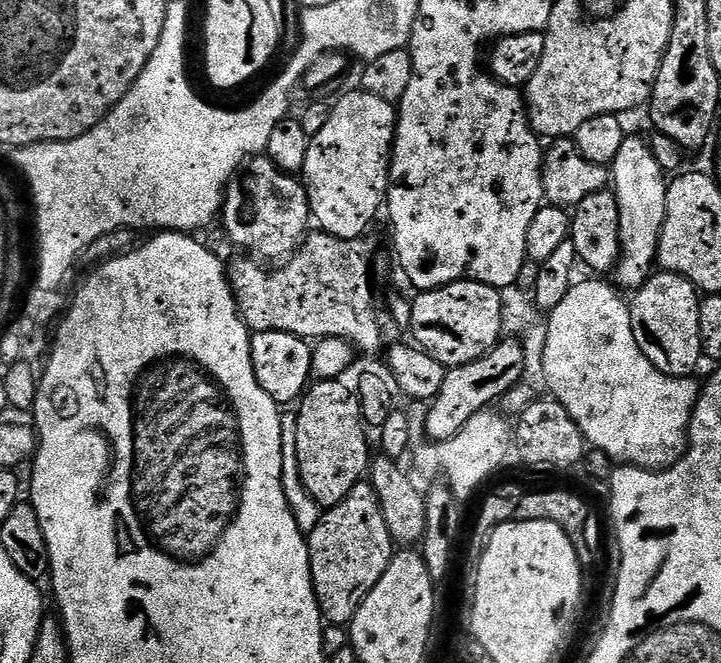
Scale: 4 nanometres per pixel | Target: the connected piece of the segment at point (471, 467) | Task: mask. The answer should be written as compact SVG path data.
M416 402L411 407L407 409L410 438L415 445L410 452L411 459L425 464L432 472L440 471L439 475L457 501L464 502L470 499L496 471L504 466L503 458L508 446L513 443L514 432L509 421L499 411L485 410L474 414L470 422L466 422L464 429L454 438L428 443L425 442L424 434L425 405Z

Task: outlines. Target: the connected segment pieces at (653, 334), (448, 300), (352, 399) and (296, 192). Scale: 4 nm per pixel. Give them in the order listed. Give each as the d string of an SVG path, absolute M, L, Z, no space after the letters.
M657 271L649 276L631 297L632 325L638 346L658 370L667 376L687 376L695 373L696 363L702 360L698 334L698 310L701 293L686 278L673 272Z
M459 280L420 292L417 297L411 301L411 339L445 369L474 362L500 343L503 333L500 289L473 280Z
M337 378L309 383L295 409L297 416L297 464L301 481L314 502L324 510L333 508L335 504L342 502L350 494L350 490L354 490L354 486L365 479L370 468L367 436L369 433L360 416L360 404L356 400L355 391L349 385L347 388L343 384L344 382L343 379Z
M261 154L258 156L253 156L239 172L233 176L232 180L229 181L227 188L224 190L224 202L222 205L222 224L224 220L224 228L228 231L228 236L237 244L240 248L245 248L245 253L251 254L253 257L259 258L261 261L269 262L268 260L276 260L272 262L280 262L285 258L292 255L297 248L300 247L305 236L308 235L310 231L310 213L308 210L308 192L304 188L303 183L293 173L284 172L278 166L274 166L274 162L269 160L267 155Z

